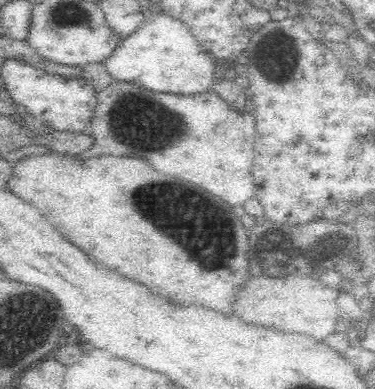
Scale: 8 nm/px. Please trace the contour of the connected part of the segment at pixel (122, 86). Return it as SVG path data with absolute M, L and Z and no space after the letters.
M111 81L111 85L109 87L103 87L100 90L96 90L95 93L95 104L93 107L93 117L91 118L93 121L90 121L89 130L96 137L96 145L88 149L87 151L83 151L81 155L77 155L77 157L81 157L81 159L85 159L85 157L97 157L97 155L103 155L103 153L109 153L109 155L129 155L129 153L137 153L139 157L143 157L143 159L147 159L147 163L154 167L157 171L161 171L161 173L167 173L167 175L173 175L173 177L181 177L181 179L185 179L185 181L189 181L189 183L193 183L193 185L201 185L201 187L205 187L205 191L209 191L209 193L213 193L213 195L217 195L217 197L221 197L221 199L225 199L229 205L237 205L237 203L245 203L251 195L253 195L253 175L251 175L251 171L253 171L253 147L255 147L255 120L251 114L251 110L243 110L243 111L235 111L219 97L219 95L215 95L215 93L211 93L211 91L207 91L207 93L195 93L195 95L173 95L173 93L155 93L155 91L149 91L149 89L141 89L141 87L137 87L137 85L133 85L133 83L123 81Z

